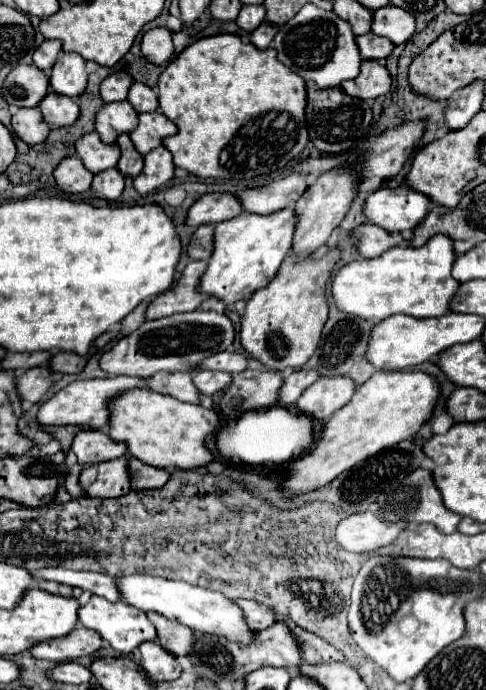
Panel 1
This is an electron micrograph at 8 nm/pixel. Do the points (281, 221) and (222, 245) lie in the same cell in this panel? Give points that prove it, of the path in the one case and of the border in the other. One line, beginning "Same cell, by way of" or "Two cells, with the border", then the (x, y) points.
Same cell, by way of (251, 235)

